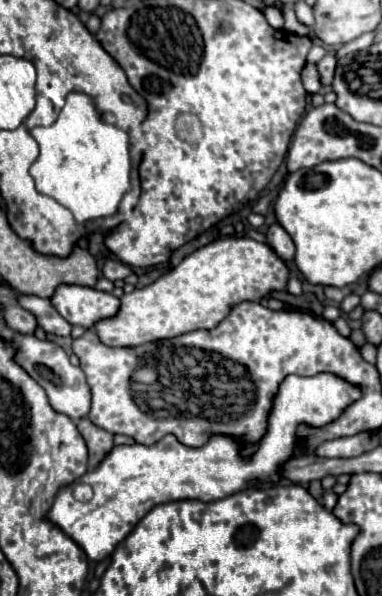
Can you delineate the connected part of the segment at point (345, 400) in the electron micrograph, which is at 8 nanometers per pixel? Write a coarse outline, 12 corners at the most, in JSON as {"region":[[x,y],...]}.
{"region":[[333,374],[287,376],[257,454],[227,436],[115,446],[47,518],[107,558],[159,504],[277,482],[295,426],[359,396]]}

